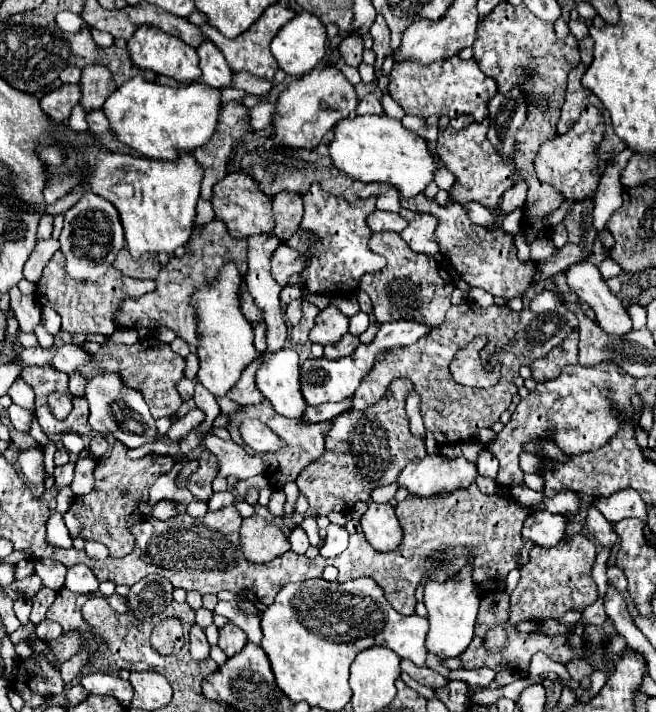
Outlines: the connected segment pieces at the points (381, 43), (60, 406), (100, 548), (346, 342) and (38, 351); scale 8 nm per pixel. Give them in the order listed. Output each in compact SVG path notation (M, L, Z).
M377 13L377 17L375 17L369 33L371 33L371 37L373 37L373 53L375 53L375 57L377 57L377 63L375 63L375 65L381 67L381 65L383 65L383 57L385 57L387 53L391 53L391 47L389 47L389 27L387 27L383 15Z
M51 393L47 397L47 403L49 403L51 413L55 415L55 419L67 419L67 415L71 413L71 397L69 395Z
M85 539L85 553L89 557L95 557L95 559L105 559L109 555L107 547L95 539Z
M347 333L343 335L343 339L339 339L339 343L335 345L325 345L325 357L327 359L341 359L341 357L347 357L351 355L359 345L359 337Z
M53 345L53 349L49 349L49 351L41 349L41 347L23 349L23 353L19 353L19 355L15 357L15 361L17 361L19 365L23 365L23 367L27 367L27 365L49 365L53 353L55 353L55 345Z

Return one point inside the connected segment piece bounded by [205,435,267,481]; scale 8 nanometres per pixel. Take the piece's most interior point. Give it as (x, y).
(237, 463)

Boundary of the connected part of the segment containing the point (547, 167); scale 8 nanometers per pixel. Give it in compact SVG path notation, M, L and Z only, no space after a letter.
M585 107L581 119L565 135L555 135L545 143L541 143L535 157L537 177L543 183L559 189L565 195L565 199L583 201L585 197L593 195L605 167L605 163L597 155L597 147L603 141L603 135L605 135L605 119L601 111L597 107Z

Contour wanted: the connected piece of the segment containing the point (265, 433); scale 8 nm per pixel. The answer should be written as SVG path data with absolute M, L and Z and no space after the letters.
M243 419L239 431L245 445L249 445L257 453L279 449L279 439L259 419Z

